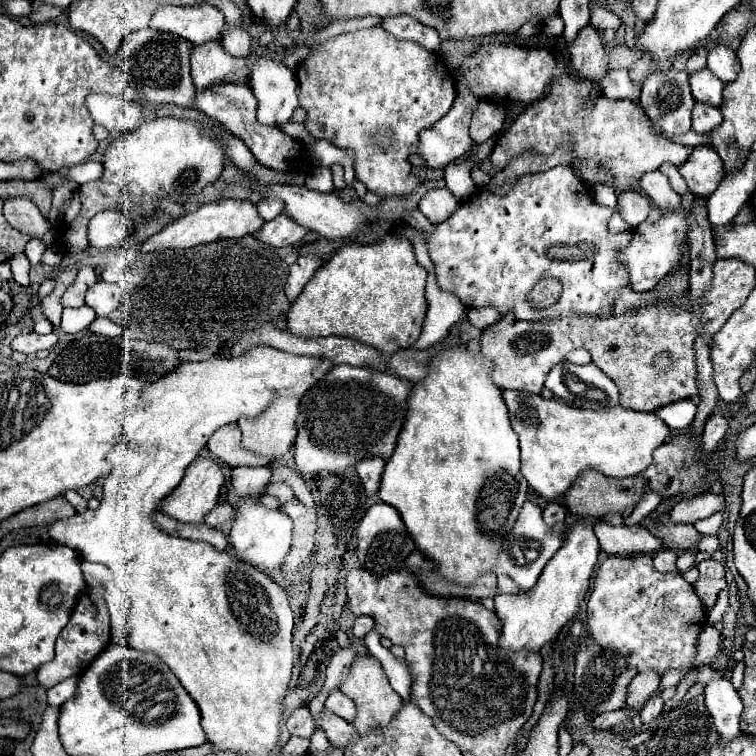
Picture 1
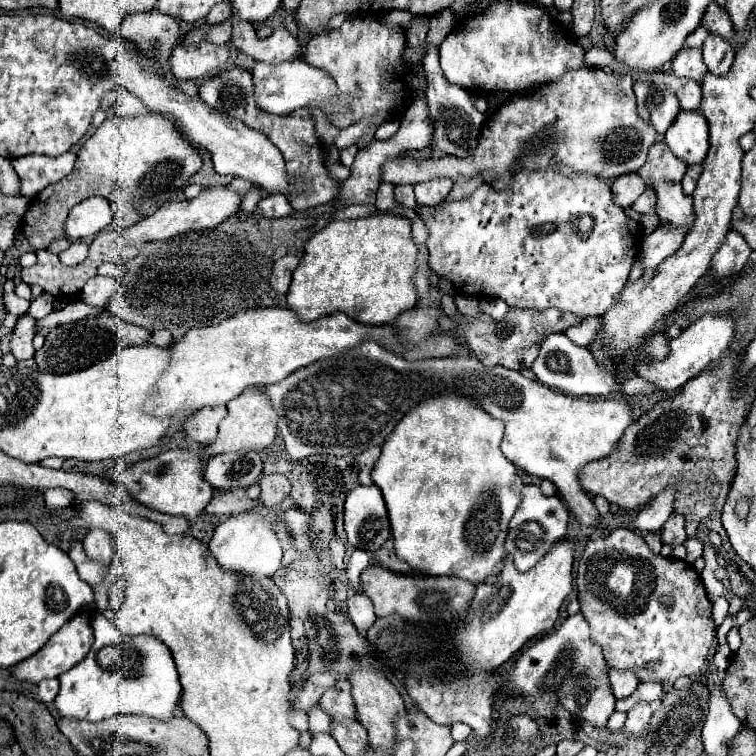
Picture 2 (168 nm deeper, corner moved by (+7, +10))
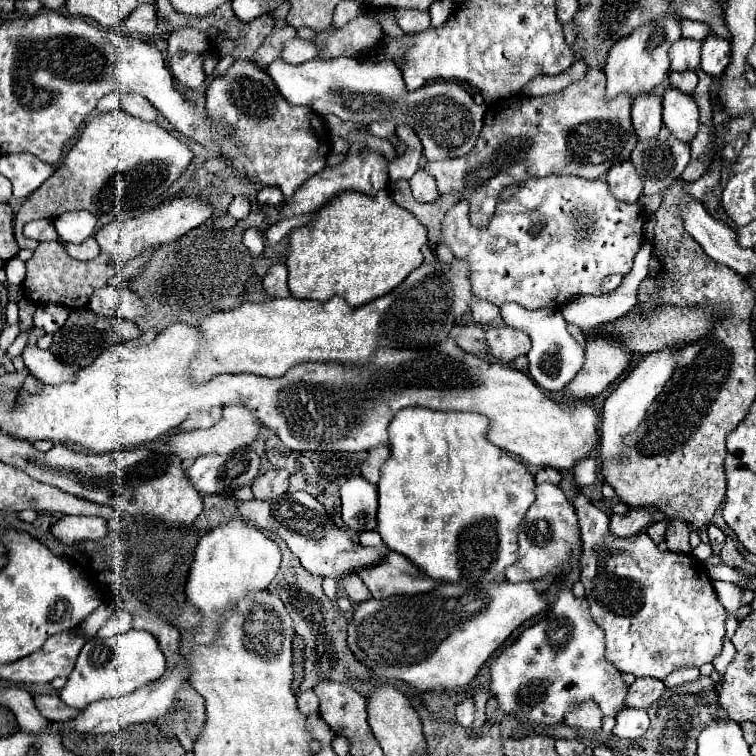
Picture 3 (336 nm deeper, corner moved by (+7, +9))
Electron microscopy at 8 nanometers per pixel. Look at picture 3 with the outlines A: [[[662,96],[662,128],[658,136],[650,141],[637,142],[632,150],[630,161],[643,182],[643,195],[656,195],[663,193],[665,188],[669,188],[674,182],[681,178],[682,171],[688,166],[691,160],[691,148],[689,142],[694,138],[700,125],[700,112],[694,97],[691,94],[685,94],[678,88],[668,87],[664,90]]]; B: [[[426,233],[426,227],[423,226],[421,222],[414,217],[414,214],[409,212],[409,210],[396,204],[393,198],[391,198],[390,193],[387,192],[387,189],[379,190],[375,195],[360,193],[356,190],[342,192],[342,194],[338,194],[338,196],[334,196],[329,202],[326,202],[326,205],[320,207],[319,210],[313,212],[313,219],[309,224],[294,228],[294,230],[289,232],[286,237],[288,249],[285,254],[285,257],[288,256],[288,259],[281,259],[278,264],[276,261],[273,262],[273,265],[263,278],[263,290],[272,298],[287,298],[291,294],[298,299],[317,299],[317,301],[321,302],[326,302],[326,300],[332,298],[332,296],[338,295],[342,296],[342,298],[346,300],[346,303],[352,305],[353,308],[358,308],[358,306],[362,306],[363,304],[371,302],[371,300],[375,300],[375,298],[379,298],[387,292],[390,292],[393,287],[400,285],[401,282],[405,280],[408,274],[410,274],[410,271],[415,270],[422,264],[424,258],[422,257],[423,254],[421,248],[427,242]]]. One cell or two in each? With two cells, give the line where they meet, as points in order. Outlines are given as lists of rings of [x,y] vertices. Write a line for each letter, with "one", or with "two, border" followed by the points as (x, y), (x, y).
A: two, border (663, 125), (679, 139), (688, 143)
B: two, border (284, 260), (286, 283), (291, 293)

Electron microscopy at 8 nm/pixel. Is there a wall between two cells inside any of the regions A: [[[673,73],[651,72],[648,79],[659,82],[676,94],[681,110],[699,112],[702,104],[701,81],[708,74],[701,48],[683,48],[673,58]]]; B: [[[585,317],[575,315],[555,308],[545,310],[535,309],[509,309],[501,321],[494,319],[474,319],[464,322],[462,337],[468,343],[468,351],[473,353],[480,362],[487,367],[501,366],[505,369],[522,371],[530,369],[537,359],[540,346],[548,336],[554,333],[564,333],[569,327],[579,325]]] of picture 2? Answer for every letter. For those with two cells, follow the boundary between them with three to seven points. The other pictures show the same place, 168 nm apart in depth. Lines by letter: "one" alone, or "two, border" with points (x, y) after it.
A: two, border (672, 73), (686, 78), (700, 83)
B: one

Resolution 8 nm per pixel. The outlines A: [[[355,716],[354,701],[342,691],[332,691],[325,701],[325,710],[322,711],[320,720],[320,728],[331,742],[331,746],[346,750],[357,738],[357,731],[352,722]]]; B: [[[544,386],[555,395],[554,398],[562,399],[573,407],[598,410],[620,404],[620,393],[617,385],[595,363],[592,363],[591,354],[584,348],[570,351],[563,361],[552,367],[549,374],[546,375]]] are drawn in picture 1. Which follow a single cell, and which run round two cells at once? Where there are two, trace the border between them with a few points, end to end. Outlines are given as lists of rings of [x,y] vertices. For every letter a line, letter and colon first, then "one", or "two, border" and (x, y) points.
A: two, border (325, 710), (338, 716), (351, 722)
B: two, border (564, 360), (579, 364), (591, 362)

